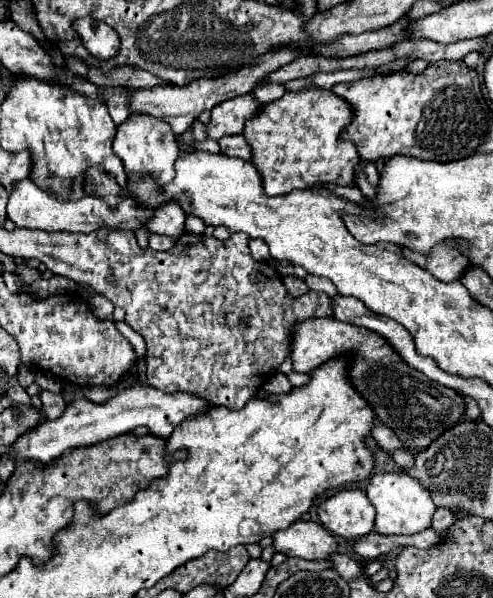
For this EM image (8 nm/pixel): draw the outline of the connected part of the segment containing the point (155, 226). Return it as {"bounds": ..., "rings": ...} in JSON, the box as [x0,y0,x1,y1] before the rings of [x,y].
{"bounds":[144,200,186,240],"rings":[[[170,200],[156,208],[152,220],[148,220],[148,224],[144,226],[150,234],[164,234],[176,240],[184,232],[184,220],[186,220],[184,210],[174,200]]]}

